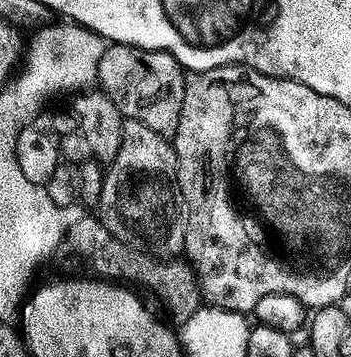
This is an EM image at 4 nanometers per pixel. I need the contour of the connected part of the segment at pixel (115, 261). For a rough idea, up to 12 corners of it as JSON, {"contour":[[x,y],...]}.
{"contour":[[97,216],[66,233],[64,249],[95,278],[155,293],[171,322],[203,304],[185,260],[116,239]]}

